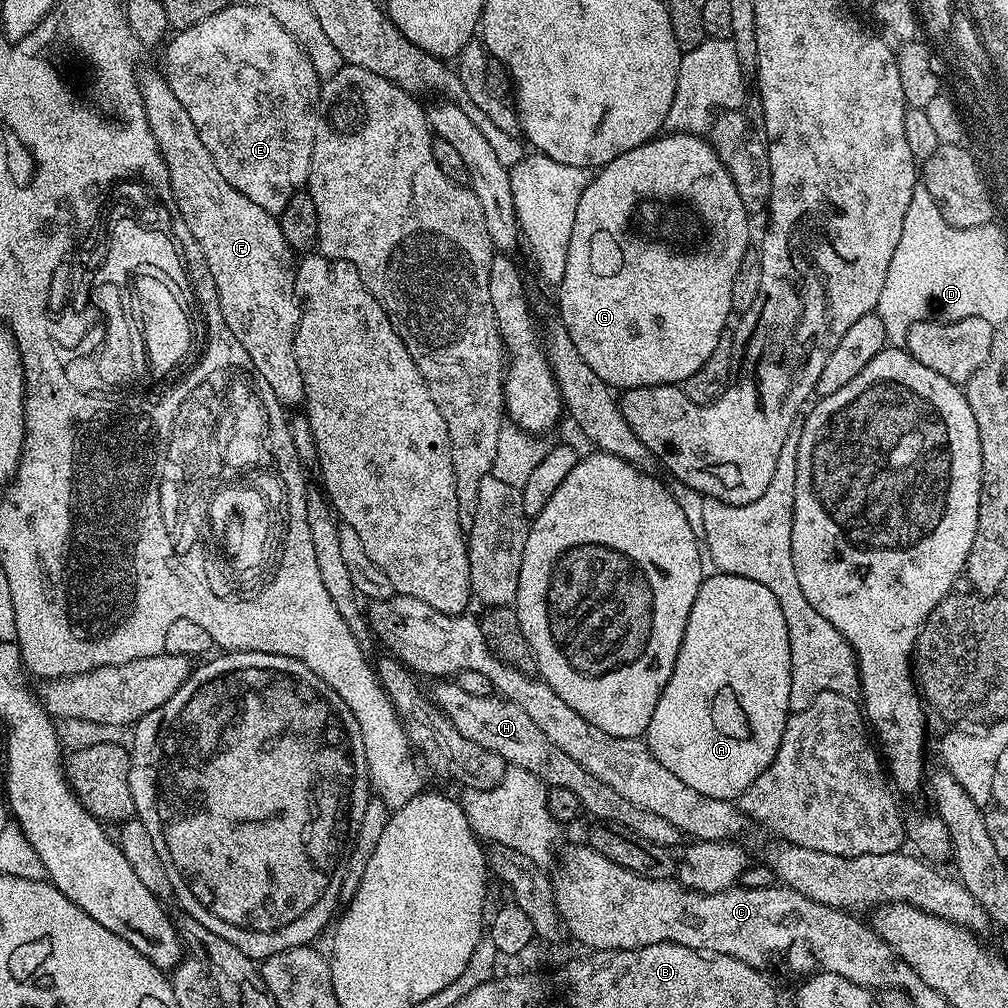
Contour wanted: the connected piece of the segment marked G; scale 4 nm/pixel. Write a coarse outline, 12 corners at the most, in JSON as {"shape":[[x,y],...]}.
{"shape":[[705,137],[589,179],[558,320],[616,390],[725,335],[750,213]]}

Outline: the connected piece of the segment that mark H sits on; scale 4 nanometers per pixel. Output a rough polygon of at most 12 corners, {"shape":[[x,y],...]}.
{"shape":[[444,678],[430,699],[462,738],[563,786],[597,821],[669,850],[682,833],[634,806],[534,718]]}

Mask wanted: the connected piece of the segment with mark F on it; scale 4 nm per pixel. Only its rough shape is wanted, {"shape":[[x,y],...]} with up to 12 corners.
{"shape":[[159,71],[154,142],[231,339],[303,405],[297,257],[279,219],[218,174]]}

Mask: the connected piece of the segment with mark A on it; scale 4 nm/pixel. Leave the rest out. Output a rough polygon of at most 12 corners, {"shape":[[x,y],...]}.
{"shape":[[705,575],[646,733],[686,786],[735,801],[778,754],[778,601]]}

